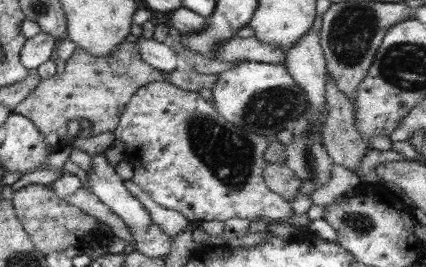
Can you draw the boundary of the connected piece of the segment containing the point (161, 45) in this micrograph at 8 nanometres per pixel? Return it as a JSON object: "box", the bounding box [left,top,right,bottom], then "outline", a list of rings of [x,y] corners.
{"box":[136,36,181,73],"outline":[[[139,36],[136,40],[141,56],[148,61],[153,68],[170,73],[181,66],[179,56],[170,47],[168,42],[157,41],[154,38],[146,39]]]}

